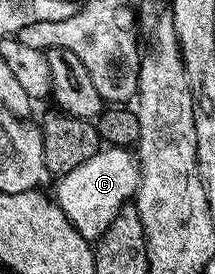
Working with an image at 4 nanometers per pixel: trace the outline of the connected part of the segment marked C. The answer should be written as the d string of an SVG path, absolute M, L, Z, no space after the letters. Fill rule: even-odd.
M108 145L97 151L94 157L90 157L90 161L86 161L86 165L78 165L78 169L59 176L55 183L54 202L62 209L62 213L66 213L66 217L74 225L74 229L78 229L78 233L82 233L84 239L98 241L104 236L106 229L110 229L118 212L135 196L136 188L140 186L140 164L137 156L131 150Z

